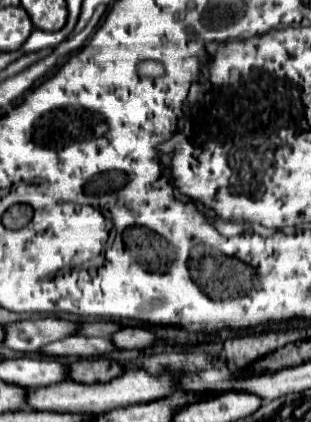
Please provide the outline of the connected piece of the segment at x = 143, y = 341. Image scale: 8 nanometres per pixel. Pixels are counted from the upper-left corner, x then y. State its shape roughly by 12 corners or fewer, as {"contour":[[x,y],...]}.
{"contour":[[120,328],[110,342],[118,350],[146,348],[152,332],[146,328]]}

